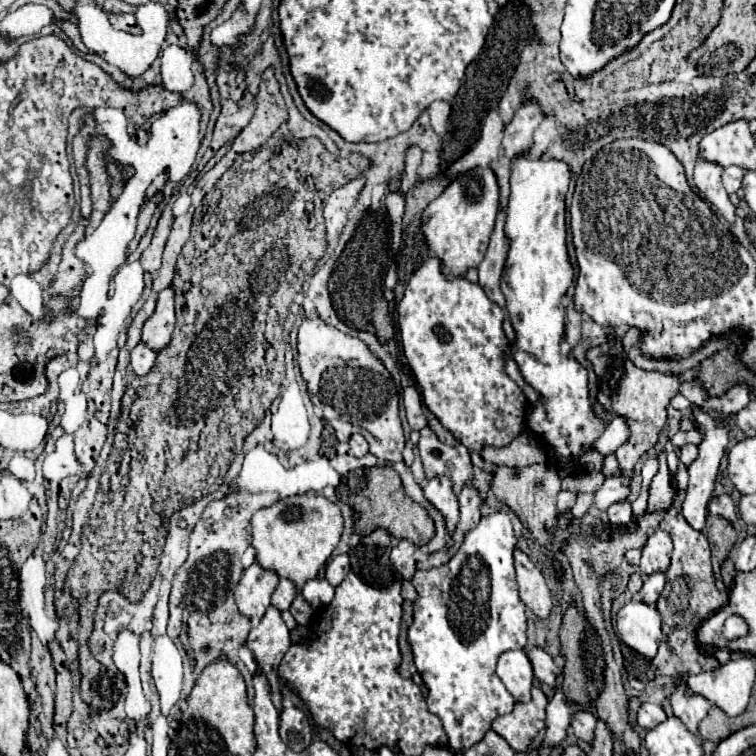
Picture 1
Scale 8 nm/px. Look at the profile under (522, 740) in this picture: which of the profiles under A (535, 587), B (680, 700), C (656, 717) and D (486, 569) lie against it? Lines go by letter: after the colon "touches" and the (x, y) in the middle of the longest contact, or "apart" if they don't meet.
A: apart
B: apart
C: apart
D: touches (501, 714)

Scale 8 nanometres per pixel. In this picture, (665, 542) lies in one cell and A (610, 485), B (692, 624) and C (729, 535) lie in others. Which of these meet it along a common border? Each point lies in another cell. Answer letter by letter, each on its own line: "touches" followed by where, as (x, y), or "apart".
A: apart
B: touches (672, 546)
C: apart

